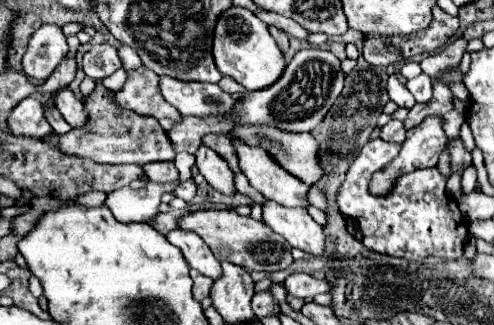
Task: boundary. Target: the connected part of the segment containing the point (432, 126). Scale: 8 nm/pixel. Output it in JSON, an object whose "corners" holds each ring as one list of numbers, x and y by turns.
{"corners":[[426,116,420,126,410,128,398,158,392,160,388,168,374,174,370,182,370,190,374,194,384,194,388,192,388,188,392,188,396,176,404,172,412,172,416,168,436,166,438,156,448,142,442,122,444,120,440,116]]}

